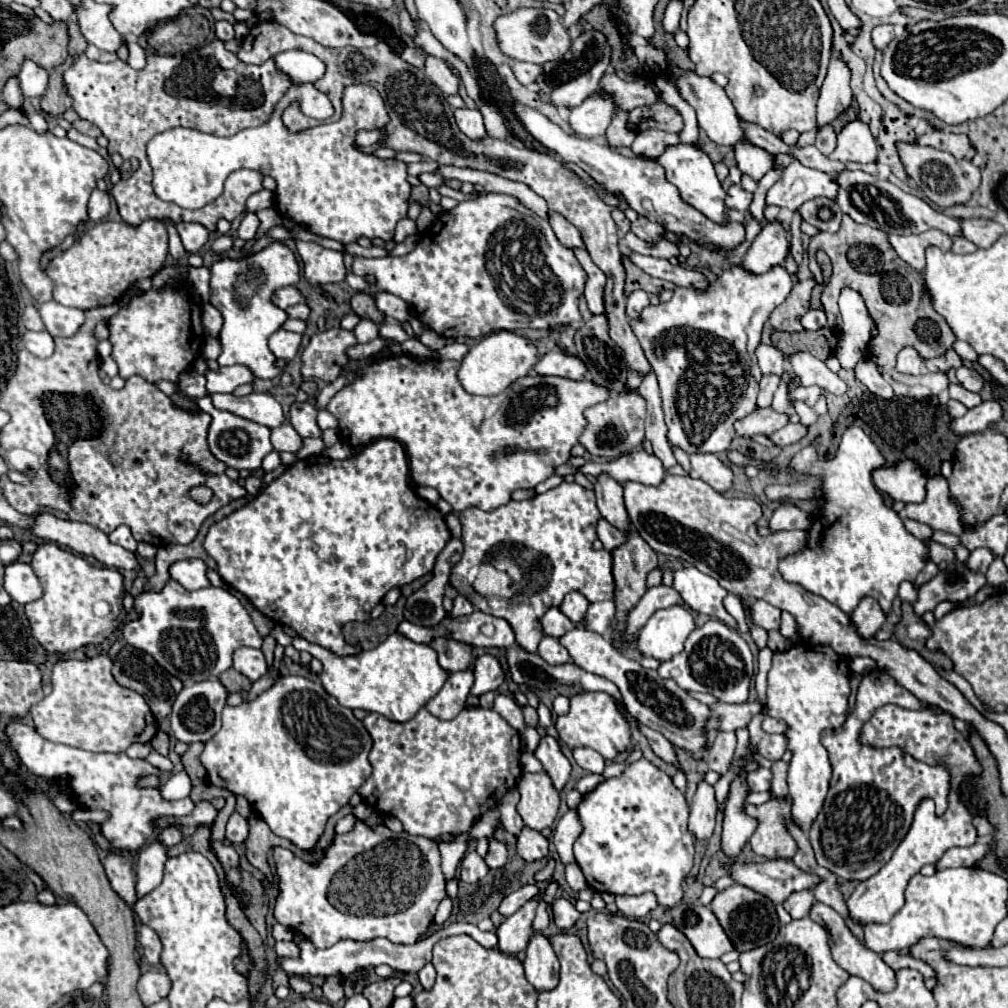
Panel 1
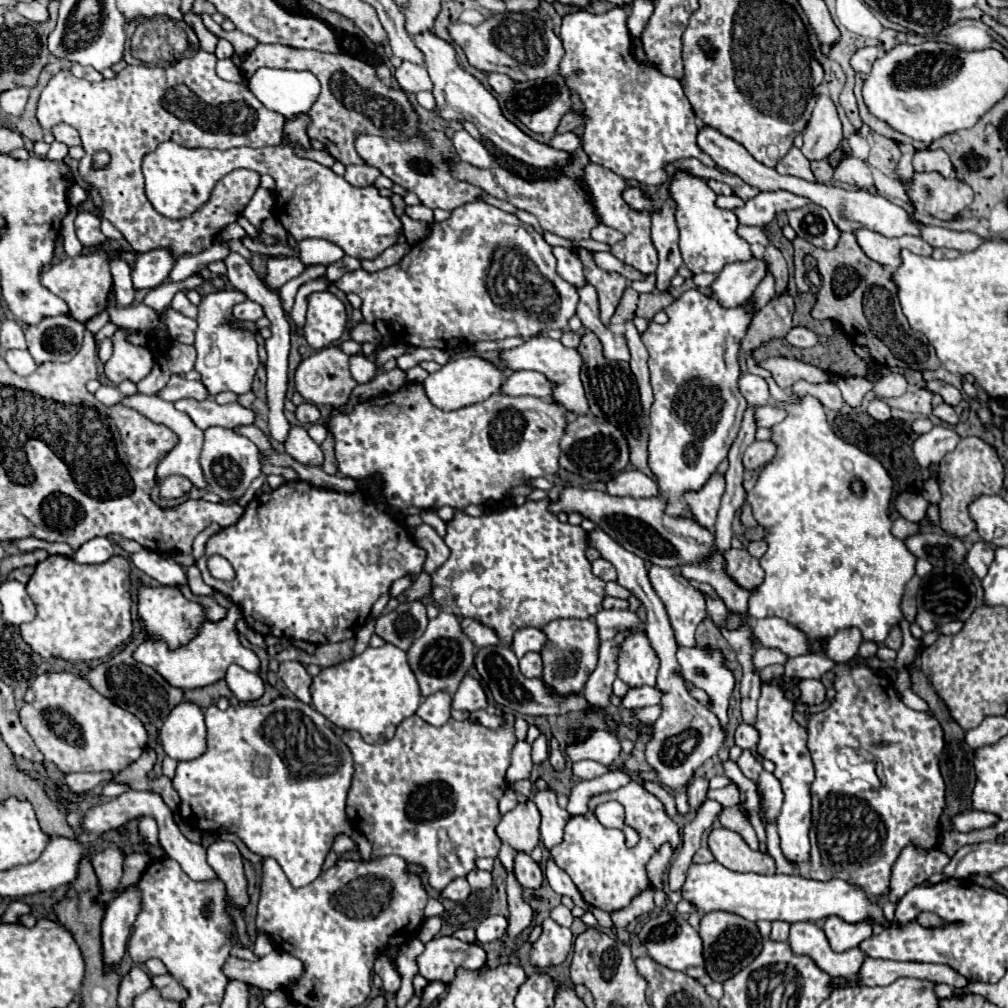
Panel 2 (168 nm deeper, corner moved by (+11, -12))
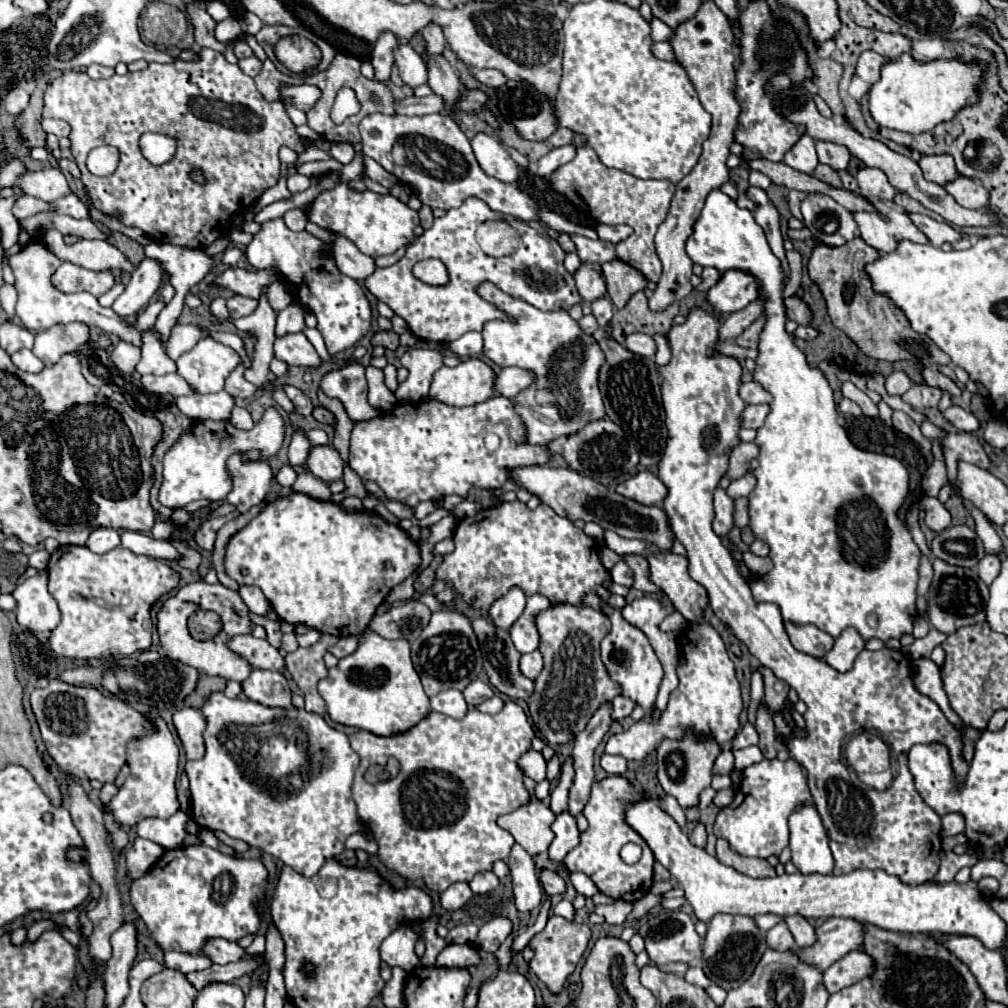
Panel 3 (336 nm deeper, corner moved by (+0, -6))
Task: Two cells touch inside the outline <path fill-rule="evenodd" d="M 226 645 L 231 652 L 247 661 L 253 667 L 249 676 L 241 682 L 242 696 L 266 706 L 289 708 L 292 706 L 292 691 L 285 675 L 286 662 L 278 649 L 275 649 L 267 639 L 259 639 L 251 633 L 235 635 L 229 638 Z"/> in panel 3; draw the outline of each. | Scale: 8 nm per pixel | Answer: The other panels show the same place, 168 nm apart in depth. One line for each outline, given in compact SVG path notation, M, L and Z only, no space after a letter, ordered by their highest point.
M251 633L235 635L229 638L226 645L231 652L247 661L253 669L285 672L286 662L278 649L267 639L259 639Z
M254 669L240 683L242 696L266 706L289 708L292 706L292 691L285 672Z

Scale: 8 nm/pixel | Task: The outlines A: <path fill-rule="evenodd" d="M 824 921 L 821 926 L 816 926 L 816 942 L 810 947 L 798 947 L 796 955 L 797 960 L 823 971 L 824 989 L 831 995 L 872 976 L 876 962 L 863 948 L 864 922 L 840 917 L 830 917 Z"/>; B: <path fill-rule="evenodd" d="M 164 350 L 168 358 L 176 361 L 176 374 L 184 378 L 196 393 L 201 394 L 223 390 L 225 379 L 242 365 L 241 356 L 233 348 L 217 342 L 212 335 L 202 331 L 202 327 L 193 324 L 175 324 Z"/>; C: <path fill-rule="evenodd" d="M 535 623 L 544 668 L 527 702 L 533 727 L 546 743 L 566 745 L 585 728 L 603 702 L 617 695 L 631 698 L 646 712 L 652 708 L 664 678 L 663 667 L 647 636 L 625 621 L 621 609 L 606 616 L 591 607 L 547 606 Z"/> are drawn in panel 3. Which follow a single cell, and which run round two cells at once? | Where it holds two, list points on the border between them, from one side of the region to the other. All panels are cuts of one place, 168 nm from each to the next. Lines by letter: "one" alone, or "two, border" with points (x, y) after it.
A: two, border (862, 948), (852, 949), (831, 963), (823, 971)
B: two, border (208, 335), (204, 336), (183, 353), (176, 361)
C: two, border (608, 616), (611, 627), (599, 644), (600, 660), (608, 675), (619, 686), (620, 694)

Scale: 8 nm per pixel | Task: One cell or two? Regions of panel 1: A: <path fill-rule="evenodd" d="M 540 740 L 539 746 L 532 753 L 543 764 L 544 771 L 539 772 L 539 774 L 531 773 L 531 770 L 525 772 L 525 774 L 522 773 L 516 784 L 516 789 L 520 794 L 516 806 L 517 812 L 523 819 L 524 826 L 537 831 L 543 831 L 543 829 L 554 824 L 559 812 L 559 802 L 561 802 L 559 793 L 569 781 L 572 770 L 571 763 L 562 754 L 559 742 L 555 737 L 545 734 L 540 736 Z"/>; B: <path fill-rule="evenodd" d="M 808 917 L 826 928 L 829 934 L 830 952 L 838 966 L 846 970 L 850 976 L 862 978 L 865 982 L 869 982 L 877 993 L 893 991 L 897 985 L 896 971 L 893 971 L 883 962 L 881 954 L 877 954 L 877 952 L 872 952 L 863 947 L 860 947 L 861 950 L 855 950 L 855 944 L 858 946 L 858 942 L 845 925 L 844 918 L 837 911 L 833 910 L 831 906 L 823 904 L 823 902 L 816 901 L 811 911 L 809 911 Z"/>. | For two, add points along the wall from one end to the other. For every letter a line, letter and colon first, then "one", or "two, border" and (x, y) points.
A: two, border (543, 771), (550, 777), (552, 783), (559, 791)
B: one

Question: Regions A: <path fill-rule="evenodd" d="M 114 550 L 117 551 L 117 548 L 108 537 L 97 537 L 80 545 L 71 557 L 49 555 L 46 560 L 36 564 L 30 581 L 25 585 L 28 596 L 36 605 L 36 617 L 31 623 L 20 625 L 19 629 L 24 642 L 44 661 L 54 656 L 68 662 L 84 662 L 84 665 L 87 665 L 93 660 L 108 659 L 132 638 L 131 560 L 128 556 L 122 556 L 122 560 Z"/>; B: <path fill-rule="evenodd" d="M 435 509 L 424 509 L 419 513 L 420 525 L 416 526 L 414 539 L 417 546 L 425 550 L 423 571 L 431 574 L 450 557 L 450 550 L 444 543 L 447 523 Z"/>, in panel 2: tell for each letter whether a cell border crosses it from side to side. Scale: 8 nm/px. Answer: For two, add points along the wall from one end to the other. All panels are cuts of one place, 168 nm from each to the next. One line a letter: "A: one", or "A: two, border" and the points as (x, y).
A: two, border (117, 555), (111, 556), (99, 563), (78, 563), (70, 557)
B: two, border (420, 522), (427, 523), (442, 537)

